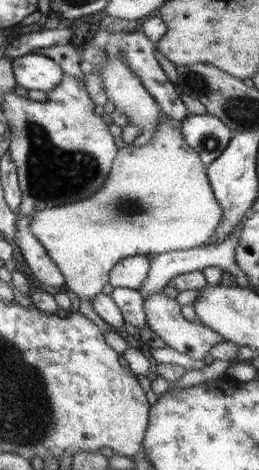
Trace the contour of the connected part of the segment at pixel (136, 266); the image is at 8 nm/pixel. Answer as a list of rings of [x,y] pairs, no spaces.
[[[145,255],[123,258],[111,267],[108,276],[109,286],[138,290],[149,268],[150,262]]]

